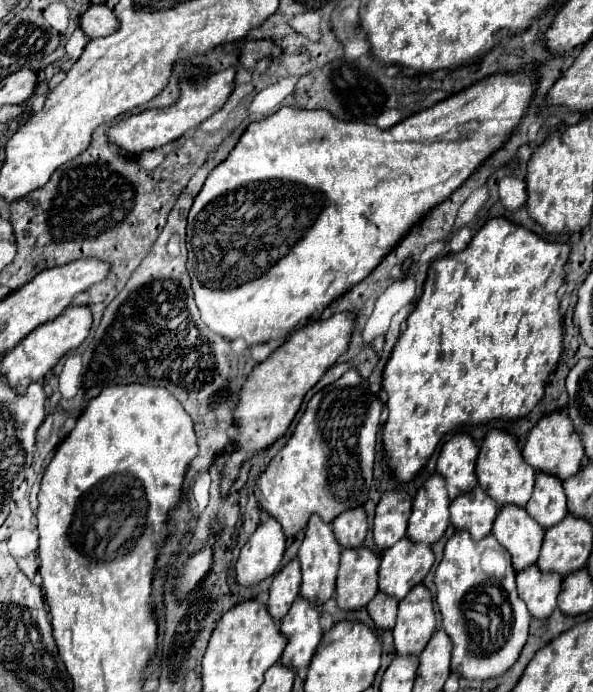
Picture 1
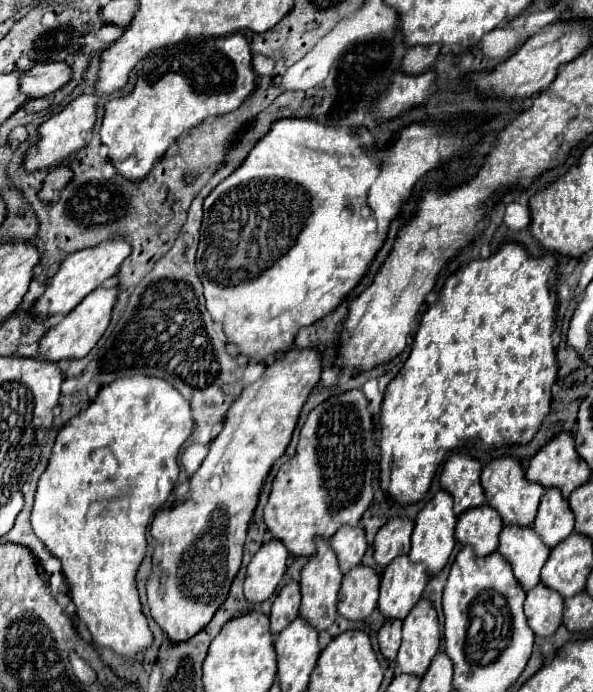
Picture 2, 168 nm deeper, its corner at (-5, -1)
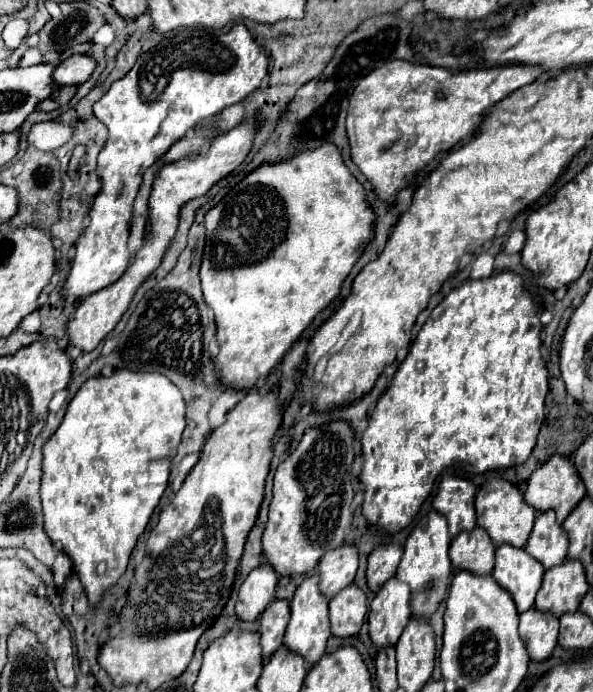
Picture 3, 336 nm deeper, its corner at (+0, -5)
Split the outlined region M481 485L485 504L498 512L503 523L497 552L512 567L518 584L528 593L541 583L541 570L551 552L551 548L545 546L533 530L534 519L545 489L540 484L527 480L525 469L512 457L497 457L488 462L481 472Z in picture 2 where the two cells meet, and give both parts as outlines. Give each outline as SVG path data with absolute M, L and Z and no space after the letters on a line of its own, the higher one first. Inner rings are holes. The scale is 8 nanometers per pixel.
M512 457L493 458L482 469L481 485L485 494L485 504L498 512L503 525L533 527L545 489L540 484L527 480L525 469L519 461Z
M503 525L497 552L512 567L512 572L527 593L541 583L541 570L551 548L544 545L533 527Z

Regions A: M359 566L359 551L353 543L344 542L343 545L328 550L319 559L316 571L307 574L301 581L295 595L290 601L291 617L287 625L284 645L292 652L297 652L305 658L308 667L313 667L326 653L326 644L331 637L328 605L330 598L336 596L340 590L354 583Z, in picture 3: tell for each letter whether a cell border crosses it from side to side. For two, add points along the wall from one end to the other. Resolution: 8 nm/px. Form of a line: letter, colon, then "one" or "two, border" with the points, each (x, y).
A: two, border (315, 572), (320, 578), (318, 587), (329, 598)

